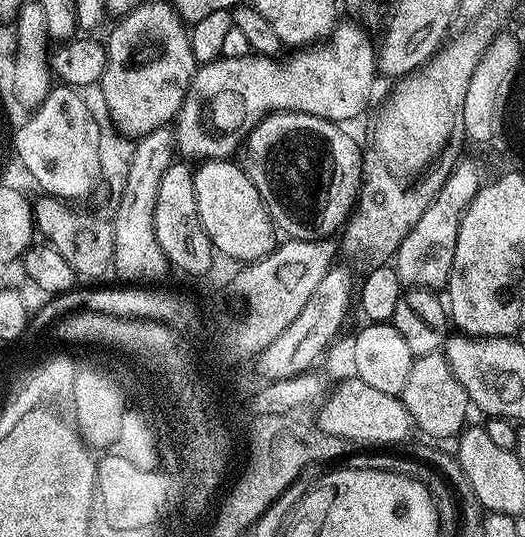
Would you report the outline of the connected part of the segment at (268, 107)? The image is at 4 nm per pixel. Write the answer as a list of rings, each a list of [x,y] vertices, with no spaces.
[[[337,24],[332,36],[323,43],[289,53],[292,54],[284,62],[276,57],[261,57],[251,52],[247,57],[221,57],[219,61],[199,66],[186,91],[186,99],[174,118],[179,156],[193,157],[196,163],[231,158],[232,152],[241,148],[249,131],[270,113],[305,113],[327,121],[345,123],[354,120],[367,107],[372,97],[372,84],[378,78],[378,61],[374,56],[374,45],[368,42],[367,35],[358,26]]]

